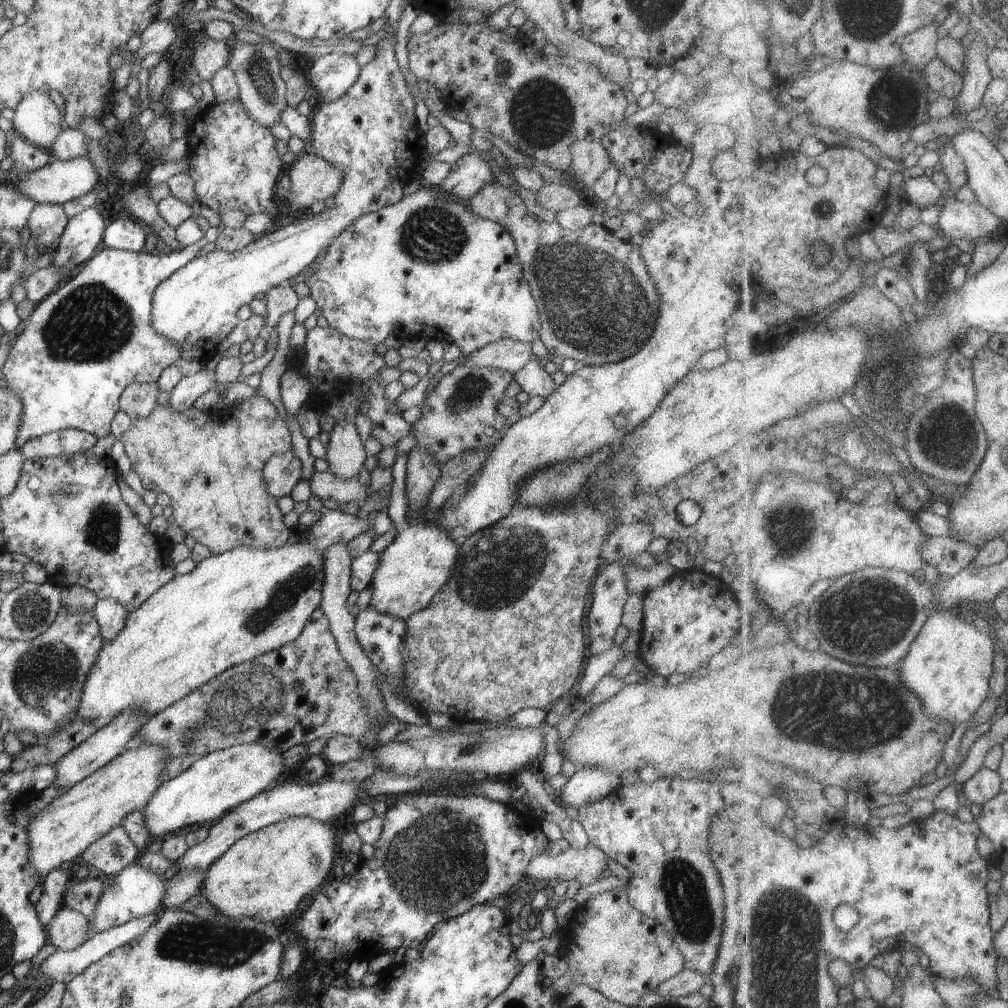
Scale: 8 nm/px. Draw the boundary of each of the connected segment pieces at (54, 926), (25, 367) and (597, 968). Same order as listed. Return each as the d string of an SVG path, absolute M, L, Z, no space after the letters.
M61 906L46 926L48 942L52 942L58 950L74 950L88 940L88 925L87 916Z
M204 242L188 245L181 251L171 251L169 254L152 254L149 252L123 251L106 246L100 246L95 255L87 260L78 270L72 273L64 282L50 293L40 304L37 304L32 314L27 318L23 332L19 334L15 346L10 349L7 361L3 364L4 373L2 385L13 391L23 404L20 427L18 427L16 450L20 450L27 440L64 429L78 429L95 437L104 438L111 430L112 419L120 411L119 398L124 389L132 383L156 383L165 368L171 367L180 359L181 350L176 342L158 334L152 322L152 299L158 285L174 274L179 268L197 258Z
M624 885L591 896L591 899L579 905L569 925L572 928L572 946L564 959L573 981L592 987L611 1001L630 1007L641 996L656 991L661 982L676 976L685 968L682 953L674 941L658 921L642 914L628 902Z

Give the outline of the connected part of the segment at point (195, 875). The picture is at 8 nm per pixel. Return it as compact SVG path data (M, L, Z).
M180 871L167 880L163 908L176 909L183 902L201 893L201 886L205 877L202 871Z

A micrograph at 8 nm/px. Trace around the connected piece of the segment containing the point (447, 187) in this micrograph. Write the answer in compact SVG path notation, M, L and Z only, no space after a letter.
M473 149L451 164L449 175L438 186L443 194L466 204L485 184L492 182L494 173L480 155Z

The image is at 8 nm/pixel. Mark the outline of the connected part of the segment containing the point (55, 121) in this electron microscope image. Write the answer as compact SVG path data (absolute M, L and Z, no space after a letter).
M47 92L27 94L15 108L13 128L28 143L50 150L62 132L62 114Z

